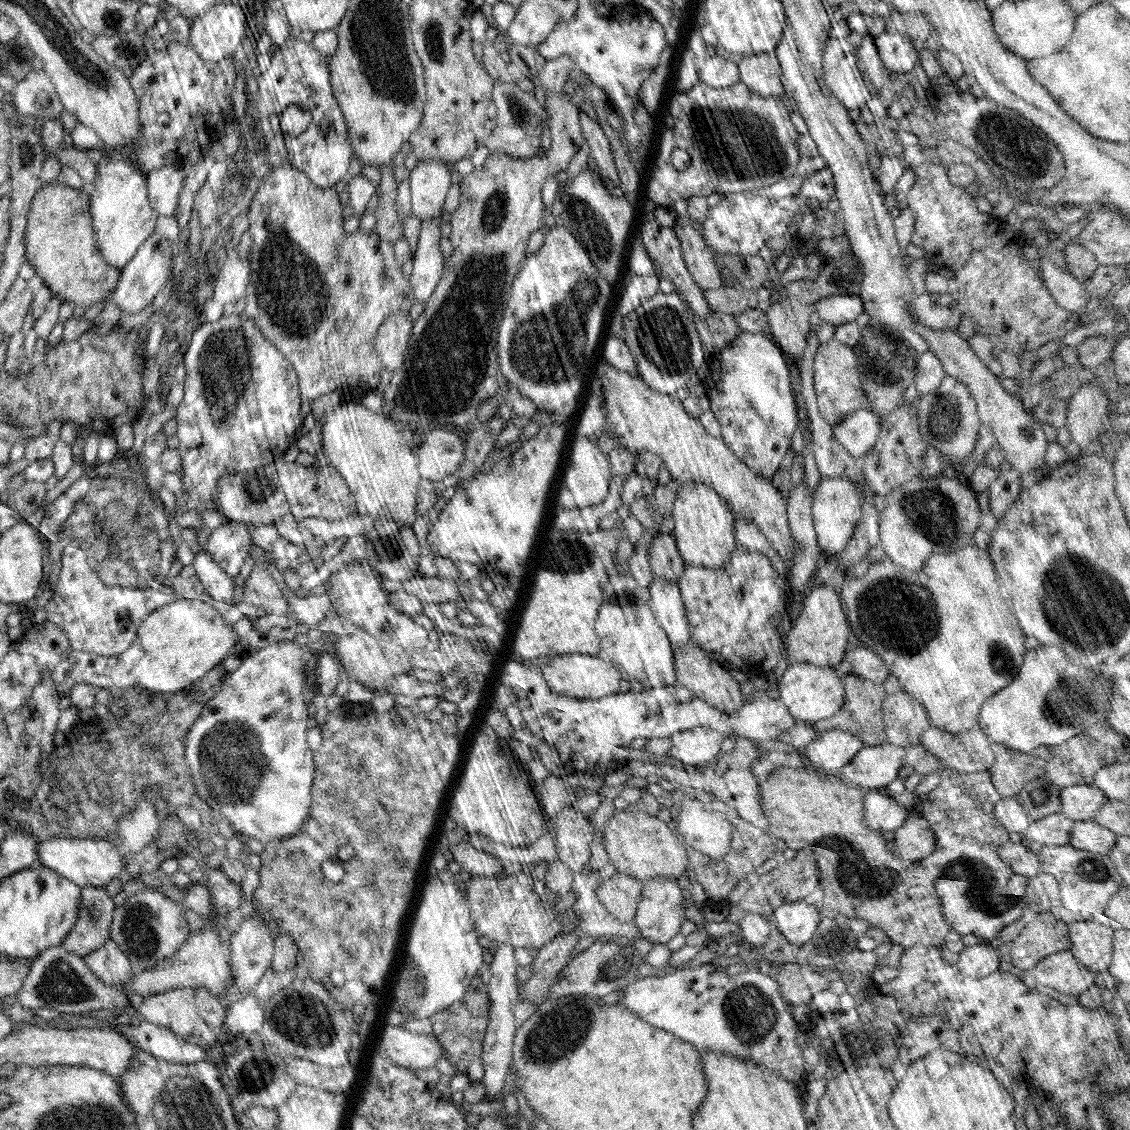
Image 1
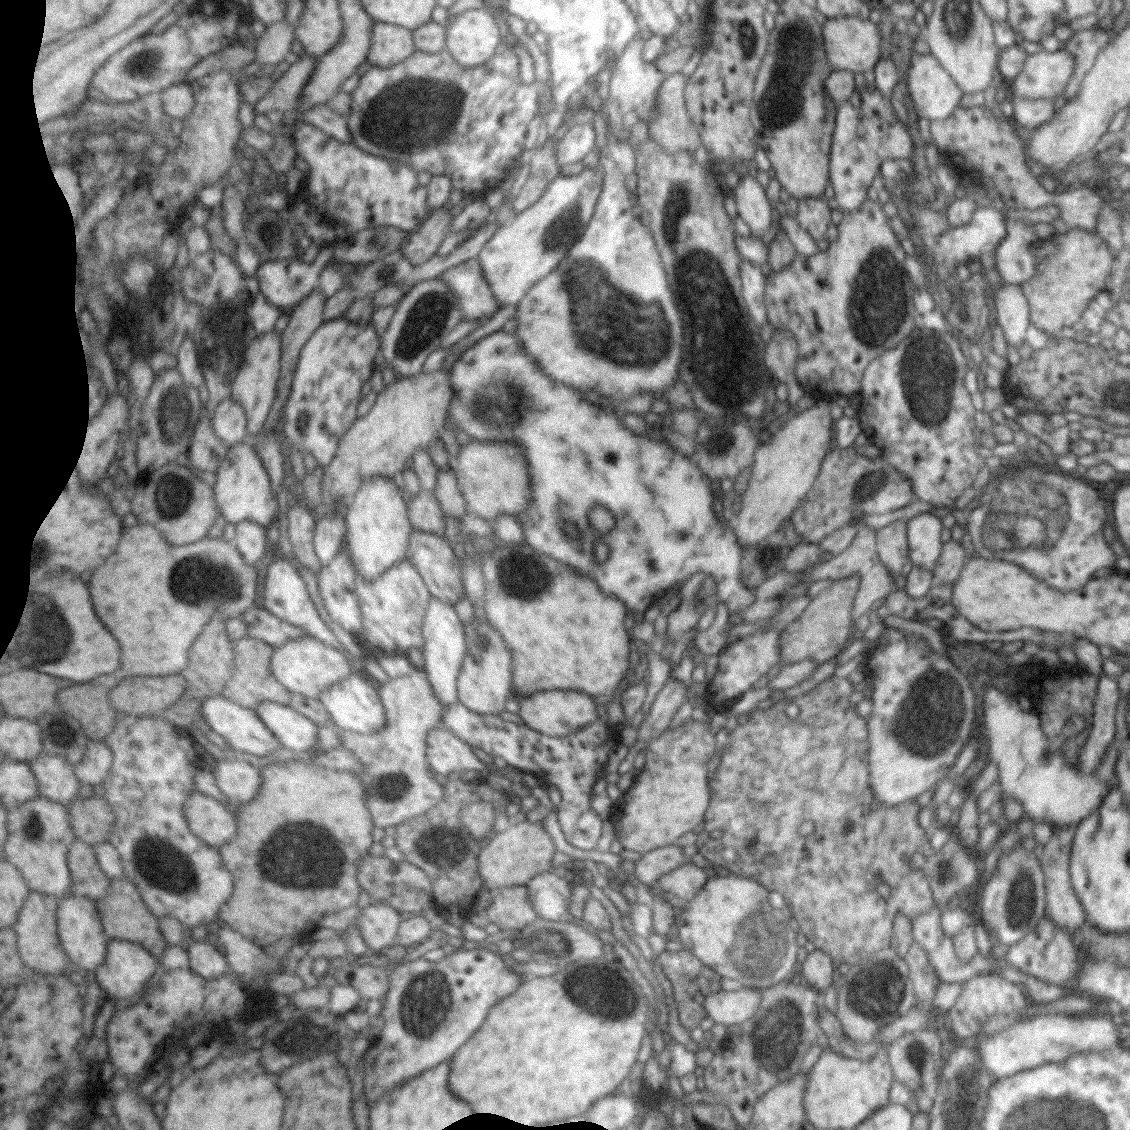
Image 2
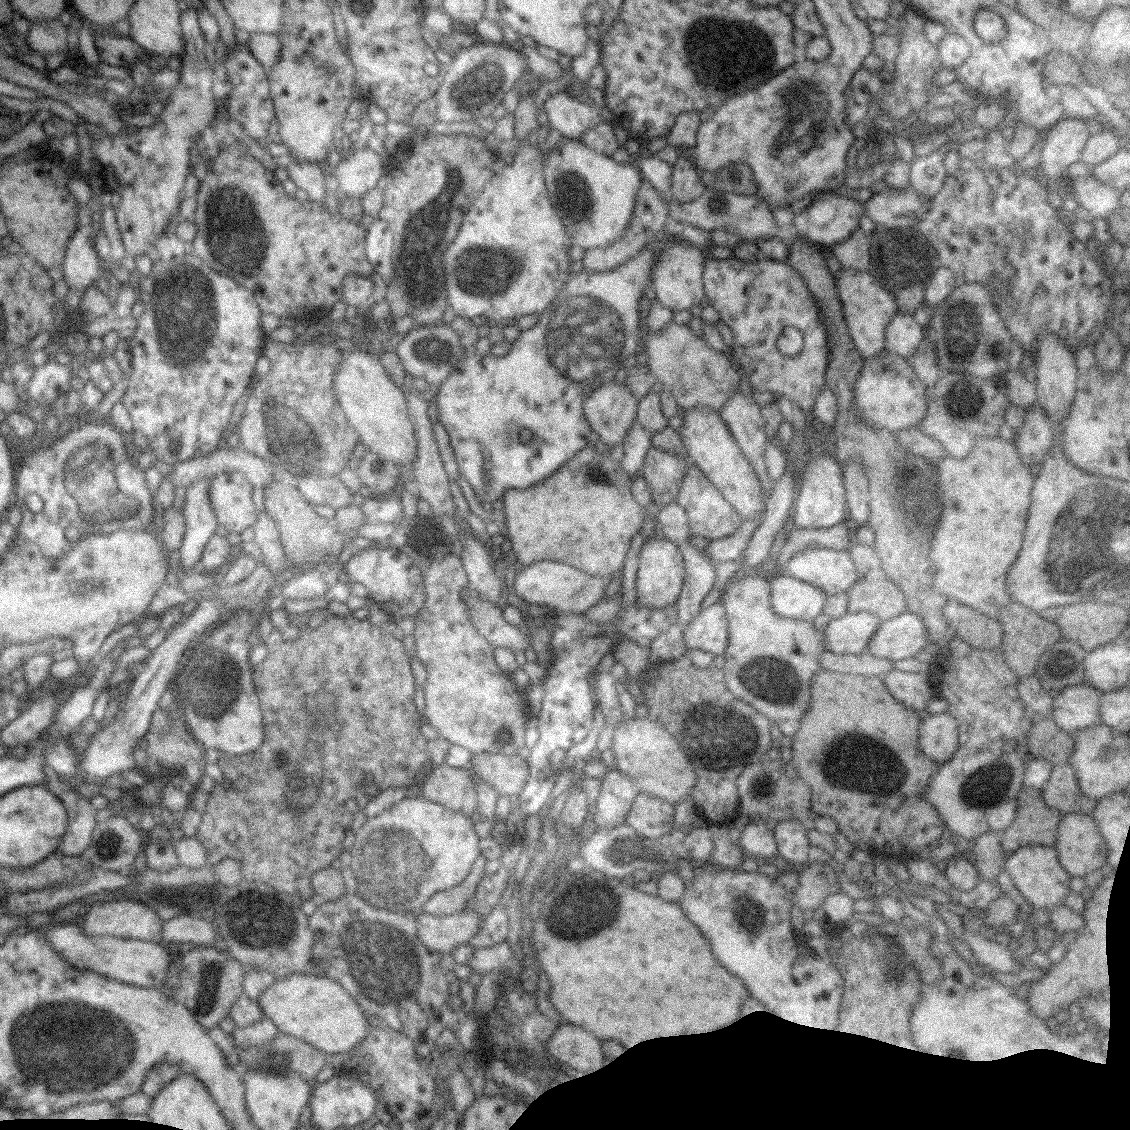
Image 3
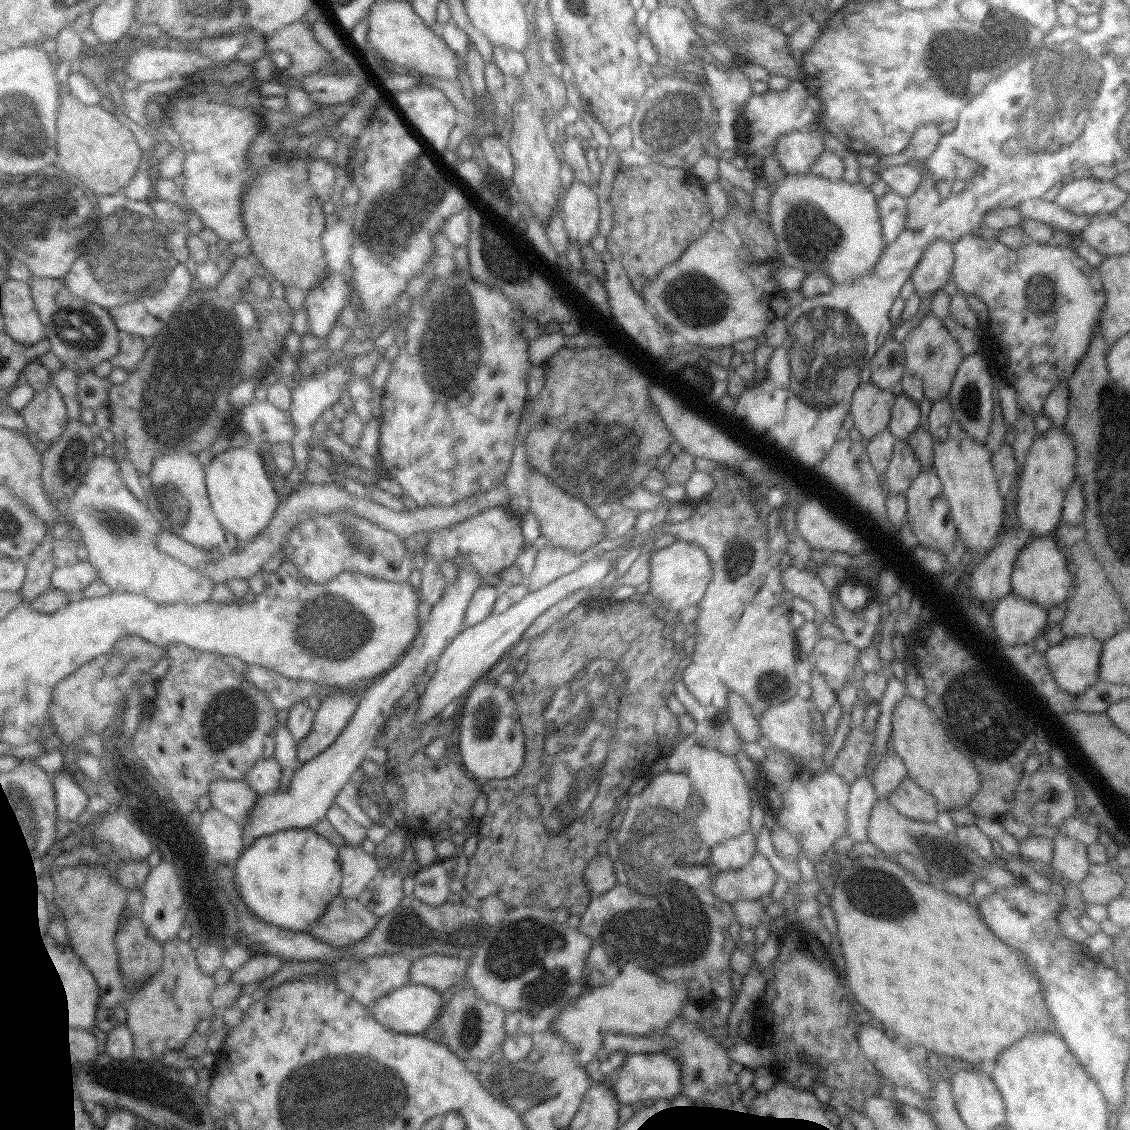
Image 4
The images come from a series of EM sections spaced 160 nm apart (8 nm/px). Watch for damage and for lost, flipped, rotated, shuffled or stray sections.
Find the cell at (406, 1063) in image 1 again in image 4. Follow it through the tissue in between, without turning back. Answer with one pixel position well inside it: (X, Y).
(758, 879)

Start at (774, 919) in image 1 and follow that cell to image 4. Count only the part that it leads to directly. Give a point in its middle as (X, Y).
(1071, 859)

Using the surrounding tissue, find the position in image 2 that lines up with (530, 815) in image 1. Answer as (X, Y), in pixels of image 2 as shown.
(629, 821)

